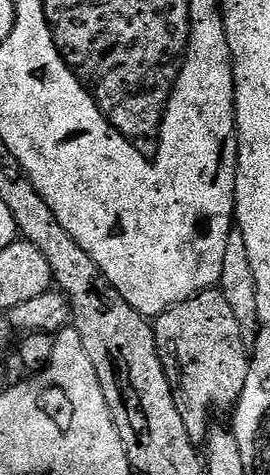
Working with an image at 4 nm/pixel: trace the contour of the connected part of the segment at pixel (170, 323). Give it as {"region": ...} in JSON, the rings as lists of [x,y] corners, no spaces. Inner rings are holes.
{"region":[[[211,289],[196,293],[196,297],[188,297],[188,301],[180,301],[175,307],[168,308],[153,320],[152,326],[158,351],[166,365],[166,376],[174,384],[174,400],[180,409],[184,429],[188,429],[188,437],[196,441],[205,440],[212,426],[210,414],[214,407],[218,411],[229,412],[237,404],[248,381],[252,355],[240,333],[236,313],[232,313],[232,305],[228,305],[221,289]]]}

